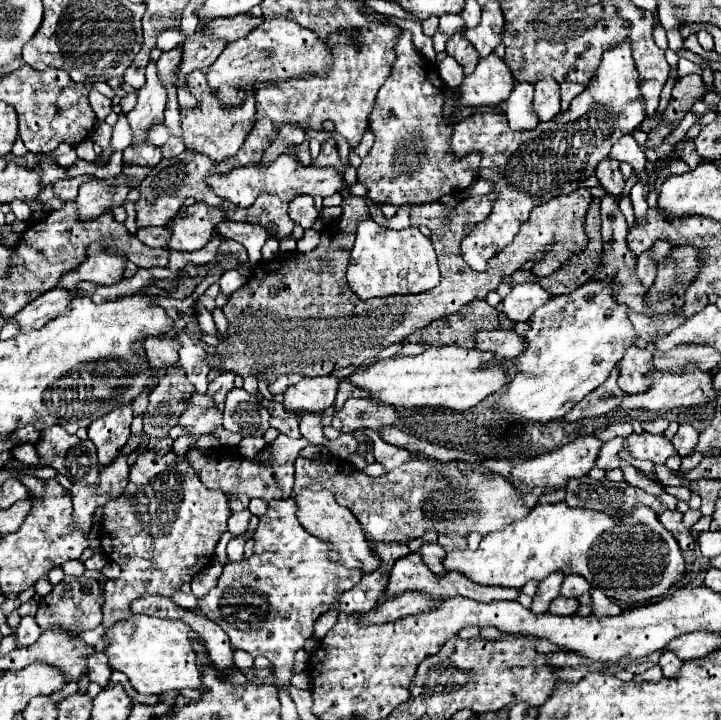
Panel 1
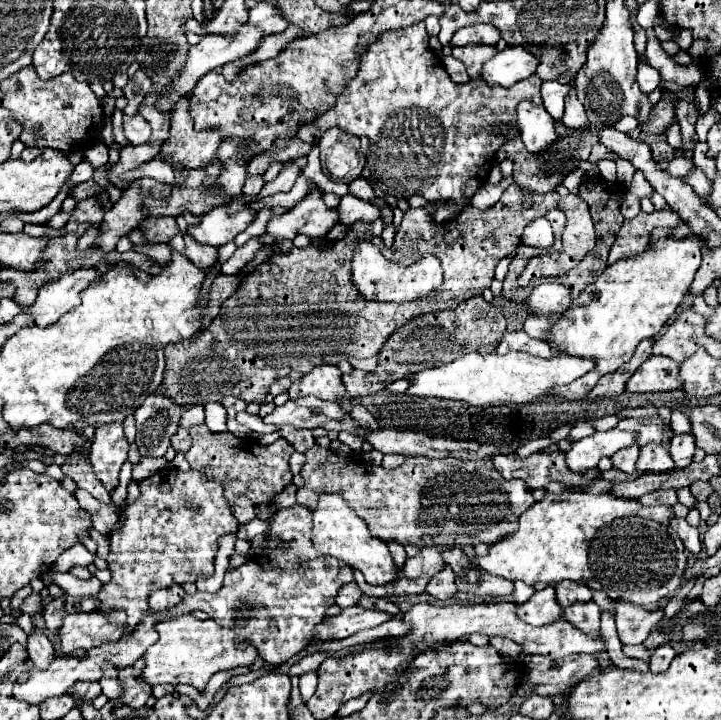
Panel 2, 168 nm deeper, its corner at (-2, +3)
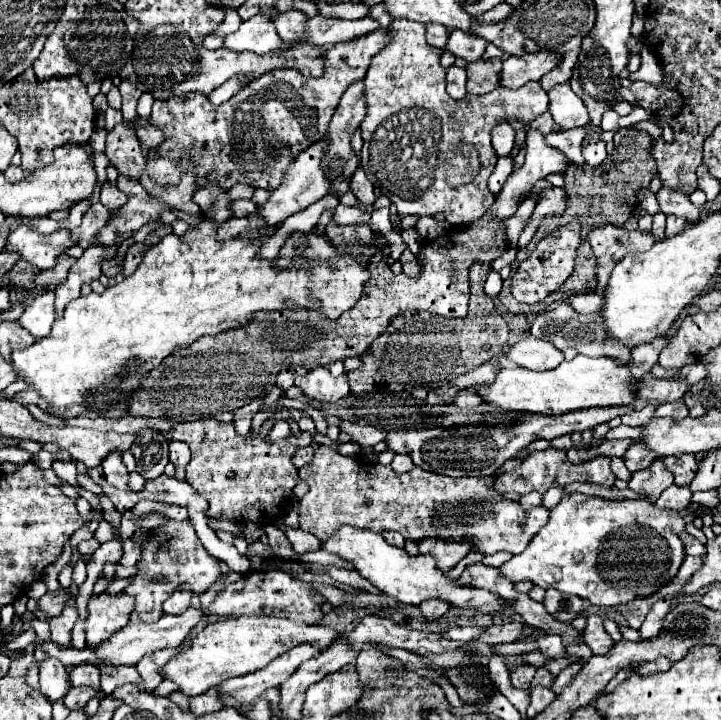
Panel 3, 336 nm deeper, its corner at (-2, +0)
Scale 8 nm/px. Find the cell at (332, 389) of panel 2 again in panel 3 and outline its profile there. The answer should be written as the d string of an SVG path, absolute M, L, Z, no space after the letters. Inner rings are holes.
M313 368L305 376L295 378L295 386L299 386L309 398L321 400L321 402L337 402L349 394L347 374L331 376L327 368Z

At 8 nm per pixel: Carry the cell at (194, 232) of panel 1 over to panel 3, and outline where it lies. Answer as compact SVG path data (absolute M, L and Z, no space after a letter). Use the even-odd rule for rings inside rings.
M325 136L323 140L319 140L317 144L313 144L311 148L307 148L305 152L299 154L299 158L291 164L291 168L287 170L287 176L283 176L283 184L271 192L271 198L265 206L259 206L257 212L265 218L267 224L271 226L277 226L281 224L285 218L309 208L311 204L315 204L317 200L321 200L323 196L329 194L329 188L331 188L331 178L329 174L321 168L321 160L323 156L327 154L327 148L329 148L329 138Z

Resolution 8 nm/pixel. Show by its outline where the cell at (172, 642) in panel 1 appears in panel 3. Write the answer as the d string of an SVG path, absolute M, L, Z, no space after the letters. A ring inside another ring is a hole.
M237 616L207 624L205 630L193 638L193 646L189 650L179 648L179 654L169 660L161 676L173 680L183 694L199 696L227 678L245 676L265 668L271 660L299 644L311 644L317 650L325 650L339 638L343 638L343 634L321 624L303 624L275 616Z

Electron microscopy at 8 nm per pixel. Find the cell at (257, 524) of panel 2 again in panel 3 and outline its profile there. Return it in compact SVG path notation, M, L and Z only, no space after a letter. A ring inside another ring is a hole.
M277 522L277 526L279 526L279 528L283 528L283 532L287 532L287 538L291 540L293 550L295 550L297 554L305 554L305 552L321 550L321 548L319 548L319 546L321 546L321 542L319 542L313 534L303 532L303 530L289 530L289 528L285 528L285 526L283 526L283 522Z

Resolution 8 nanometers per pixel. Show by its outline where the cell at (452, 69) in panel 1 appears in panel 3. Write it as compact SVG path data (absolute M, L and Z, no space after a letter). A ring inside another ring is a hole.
M451 66L447 70L447 92L453 100L463 100L467 96L467 90L465 90L465 82L467 82L467 74L463 68L457 68L457 66Z

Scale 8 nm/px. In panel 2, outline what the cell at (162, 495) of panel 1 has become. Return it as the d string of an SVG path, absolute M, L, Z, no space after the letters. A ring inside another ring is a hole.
M167 467L143 481L139 481L141 495L135 503L127 505L123 511L123 521L109 535L111 551L107 557L111 581L105 583L97 595L99 609L109 615L115 609L123 609L127 613L127 631L133 631L139 623L141 615L149 611L147 597L157 589L167 589L171 585L183 585L185 581L195 581L197 577L207 577L213 573L213 559L219 549L219 537L235 533L239 523L231 513L229 501L223 495L223 487L215 481L207 481L207 477L195 469L179 471ZM185 503L195 503L195 507L187 507Z

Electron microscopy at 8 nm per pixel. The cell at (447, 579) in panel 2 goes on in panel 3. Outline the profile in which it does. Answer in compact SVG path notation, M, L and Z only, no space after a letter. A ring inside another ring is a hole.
M427 600L427 602L423 602L419 608L421 608L421 612L423 612L423 616L425 616L427 620L437 620L437 618L441 618L443 614L447 614L449 604L443 604L443 600Z

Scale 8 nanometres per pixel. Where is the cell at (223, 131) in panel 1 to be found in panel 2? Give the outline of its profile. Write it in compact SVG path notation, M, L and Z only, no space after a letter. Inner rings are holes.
M181 95L179 101L171 109L171 133L169 139L163 141L161 155L169 163L181 163L187 169L205 169L209 177L219 177L221 173L221 161L217 159L217 149L223 143L221 129L209 127L209 129L195 129L191 119L191 99L187 95Z

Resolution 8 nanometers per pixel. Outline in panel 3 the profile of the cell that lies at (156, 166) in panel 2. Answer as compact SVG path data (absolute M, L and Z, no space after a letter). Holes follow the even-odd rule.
M105 182L105 186L101 188L101 204L105 204L109 210L119 210L125 202L127 202L127 196L117 186L111 186L109 182Z

